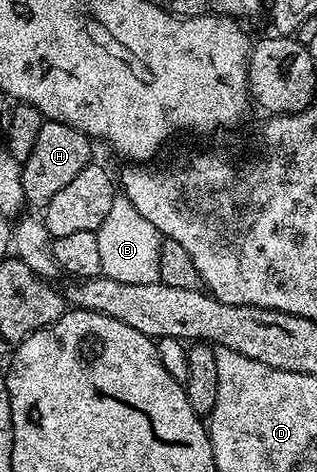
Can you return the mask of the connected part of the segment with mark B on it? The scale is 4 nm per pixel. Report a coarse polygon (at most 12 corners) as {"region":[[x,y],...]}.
{"region":[[116,195],[94,232],[113,282],[159,283],[164,237]]}

